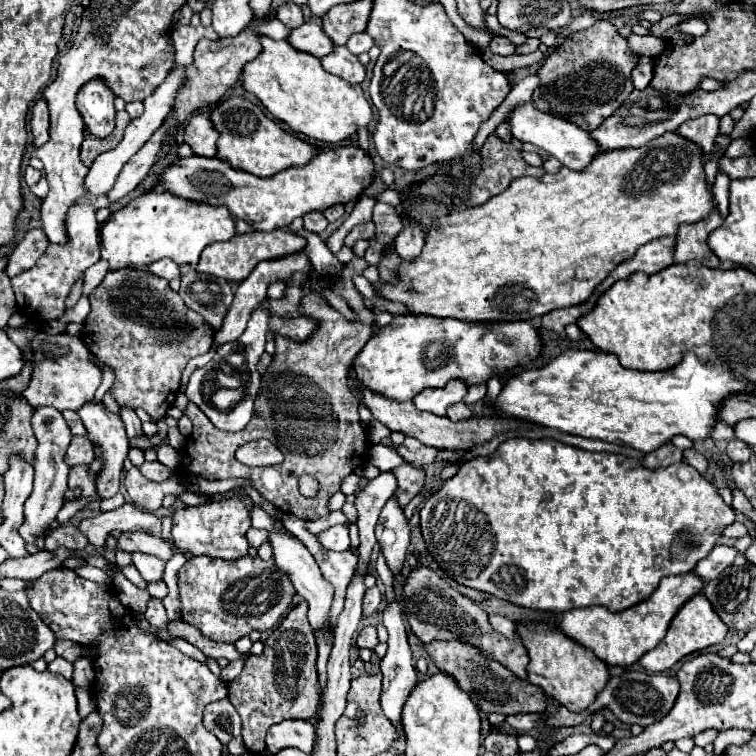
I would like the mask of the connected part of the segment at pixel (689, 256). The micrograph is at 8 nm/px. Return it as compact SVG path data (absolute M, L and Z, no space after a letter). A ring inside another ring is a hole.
M714 211L708 219L692 225L680 225L676 233L676 245L674 245L674 261L686 263L686 261L700 261L706 267L720 267L720 261L706 245L706 237L710 231L718 229L722 225L722 219L718 211Z

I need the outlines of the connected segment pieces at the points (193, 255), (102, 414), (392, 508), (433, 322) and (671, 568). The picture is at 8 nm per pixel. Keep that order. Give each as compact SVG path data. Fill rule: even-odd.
M158 189L132 199L126 207L114 211L100 227L102 259L110 263L112 271L118 271L120 267L148 267L148 263L164 257L170 257L178 265L192 263L192 267L196 267L206 245L228 241L234 235L234 219L226 207L186 201Z
M92 401L92 403L86 403L84 407L80 407L78 411L86 431L88 431L88 439L100 449L100 459L102 459L102 469L96 477L96 489L98 489L98 495L102 499L108 499L108 497L114 497L118 493L118 487L120 487L120 477L122 477L122 463L128 455L128 449L130 449L130 443L128 443L128 437L126 437L126 431L124 431L124 423L118 415L110 413L104 403L98 403L98 401Z
M392 495L382 507L376 525L376 539L388 569L394 577L398 577L406 563L406 551L410 545L410 521L404 515L404 507L400 507L394 497L396 495Z
M398 315L392 319L392 325L380 327L376 335L368 339L362 351L356 355L352 369L358 381L388 399L394 401L410 401L426 387L444 387L450 379L464 379L468 385L488 381L494 373L502 373L516 365L524 365L534 359L540 351L538 331L530 321L514 321L514 323L490 323L474 325L456 319L440 319L430 315Z
M526 437L508 439L492 455L488 457L480 455L480 457L474 457L472 461L466 461L456 473L456 477L448 479L432 497L426 499L424 507L420 509L420 527L422 527L422 537L426 541L428 553L434 557L440 569L446 571L448 577L452 577L460 585L484 591L508 603L528 607L528 609L552 611L552 613L562 613L562 611L570 611L572 607L588 607L588 605L604 605L616 613L648 599L652 591L658 587L662 577L690 573L696 567L696 563L714 549L716 541L722 537L724 527L730 523L734 523L734 509L722 501L718 487L688 463L676 463L666 469L652 471L642 467L636 459L630 459L618 453L590 453L590 451L560 443L556 439L526 439ZM682 531L692 531L694 541L688 543L688 547L680 545L672 549L672 541Z

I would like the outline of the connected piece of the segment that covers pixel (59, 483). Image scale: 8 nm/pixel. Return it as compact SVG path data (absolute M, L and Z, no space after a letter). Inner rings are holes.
M38 407L32 415L32 429L36 433L38 439L38 449L36 449L36 463L34 463L34 491L28 497L28 501L24 503L24 523L20 527L20 535L26 543L36 543L40 537L46 537L48 527L52 525L52 521L56 519L58 511L64 505L64 491L68 491L66 483L68 483L68 471L70 467L64 463L64 453L70 445L72 433L62 417L60 411L52 409L52 407Z

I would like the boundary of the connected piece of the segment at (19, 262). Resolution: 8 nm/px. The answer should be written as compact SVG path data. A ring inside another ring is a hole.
M42 229L28 231L24 239L16 245L16 249L10 253L6 275L16 277L18 273L30 269L38 261L38 257L46 251L46 247L48 247L48 237L44 235Z

